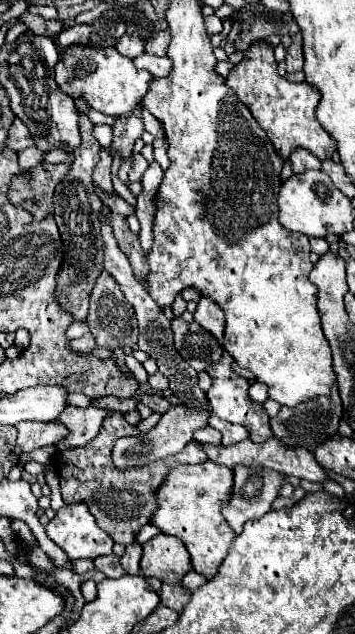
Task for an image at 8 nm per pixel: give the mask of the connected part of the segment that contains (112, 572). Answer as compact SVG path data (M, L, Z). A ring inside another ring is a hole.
M106 554L106 556L100 556L98 560L94 560L94 570L98 572L104 572L106 578L118 578L124 572L124 568L120 566L120 558L116 554Z

